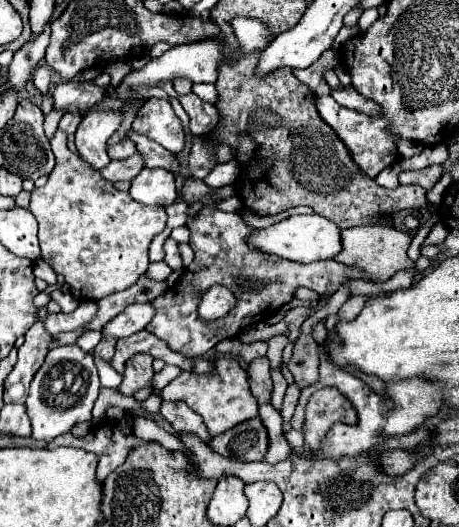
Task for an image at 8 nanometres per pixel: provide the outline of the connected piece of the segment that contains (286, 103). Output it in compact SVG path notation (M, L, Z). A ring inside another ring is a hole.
M252 53L250 57L242 59L236 65L220 63L218 68L218 113L220 121L212 129L212 133L206 135L194 135L192 137L192 149L190 149L190 173L198 179L204 179L216 165L216 149L224 143L232 151L238 151L240 137L250 137L256 145L250 161L246 167L242 167L242 173L236 181L236 195L244 205L254 209L256 213L264 215L276 215L280 211L286 211L296 205L308 205L318 215L324 215L326 219L334 221L340 229L354 227L354 225L386 225L384 215L392 209L428 209L428 201L424 195L424 189L416 185L398 187L398 189L384 189L374 179L358 179L358 165L354 163L350 151L342 143L342 139L322 121L316 109L316 97L314 93L292 75L292 69L278 69L266 79L250 79L254 65L258 63L258 53Z

